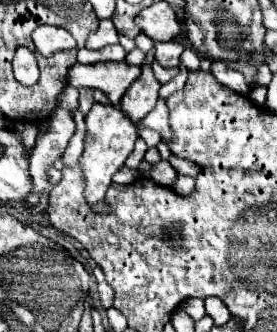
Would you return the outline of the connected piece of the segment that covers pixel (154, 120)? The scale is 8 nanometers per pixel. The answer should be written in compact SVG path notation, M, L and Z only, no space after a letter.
M158 98L156 108L146 118L142 118L136 126L138 128L154 128L162 136L162 140L168 140L170 138L170 124L168 124L168 106L166 106L166 100Z

